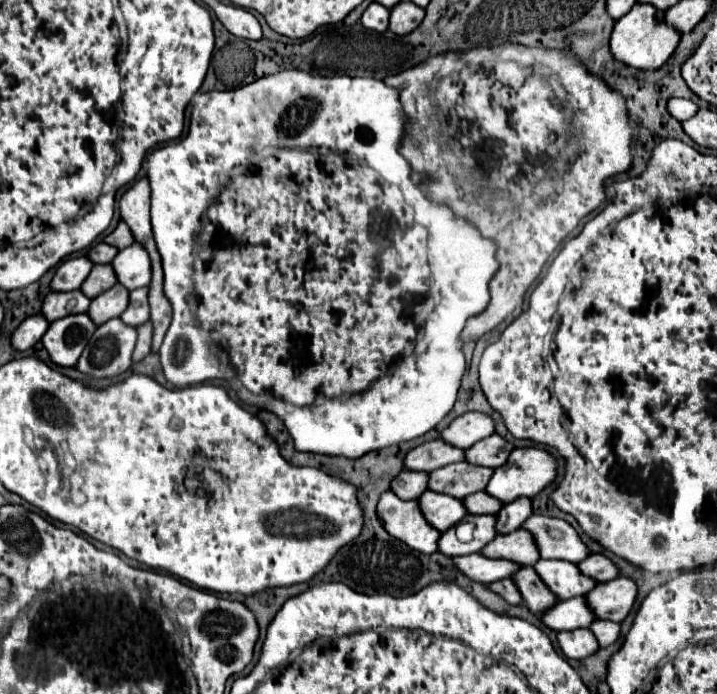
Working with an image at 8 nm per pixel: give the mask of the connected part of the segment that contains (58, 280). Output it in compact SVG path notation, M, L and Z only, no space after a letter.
M74 257L64 261L54 279L52 279L52 291L74 291L78 289L84 279L88 277L88 273L92 271L94 263L88 257Z

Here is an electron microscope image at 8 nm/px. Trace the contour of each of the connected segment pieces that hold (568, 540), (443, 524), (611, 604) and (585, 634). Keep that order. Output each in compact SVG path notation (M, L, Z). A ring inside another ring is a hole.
M532 515L522 527L534 535L542 559L564 559L570 563L580 563L590 555L590 549L580 539L578 531L564 519Z
M424 491L424 495L420 495L418 501L428 523L432 523L432 527L440 529L442 533L454 527L456 523L460 523L468 515L468 509L464 507L464 503L452 495Z
M616 577L606 583L598 583L588 595L586 601L596 613L598 619L610 619L622 623L636 601L638 585L630 577Z
M574 629L574 631L560 631L558 633L560 649L568 659L586 659L594 655L600 645L590 629Z

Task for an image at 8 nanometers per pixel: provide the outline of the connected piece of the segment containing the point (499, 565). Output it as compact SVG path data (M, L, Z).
M472 553L472 555L464 555L464 557L456 557L456 567L468 575L474 581L480 583L492 583L492 581L500 581L506 577L516 575L516 571L520 571L522 565L512 563L508 559L488 559L480 553Z

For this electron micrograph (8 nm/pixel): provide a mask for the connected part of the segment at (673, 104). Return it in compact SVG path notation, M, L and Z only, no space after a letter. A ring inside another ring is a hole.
M670 99L668 101L668 111L670 111L672 117L676 117L680 121L686 121L688 117L696 115L698 105L694 101L690 101L690 99Z

